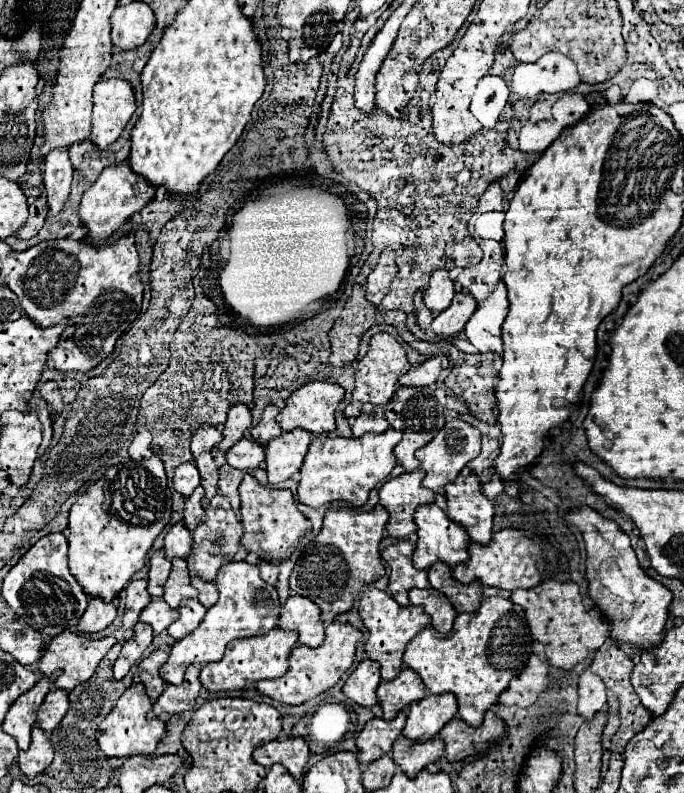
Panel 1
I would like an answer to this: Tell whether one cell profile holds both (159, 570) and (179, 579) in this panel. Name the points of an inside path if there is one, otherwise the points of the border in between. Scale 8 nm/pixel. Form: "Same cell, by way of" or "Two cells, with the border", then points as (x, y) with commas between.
Two cells, with the border (163, 598), (163, 587), (165, 586), (165, 583), (167, 582), (169, 575), (171, 574), (172, 561)

